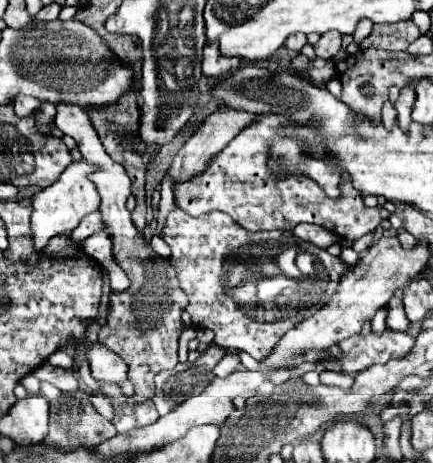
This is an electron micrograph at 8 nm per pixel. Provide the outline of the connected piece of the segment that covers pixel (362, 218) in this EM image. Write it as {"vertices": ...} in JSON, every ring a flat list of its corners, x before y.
{"vertices":[[268,114,258,122,246,126,246,130,238,134,238,138,234,138,218,156,214,156,204,174,174,186,176,204,190,216,202,216,212,210,226,212,236,224,250,232,294,230,296,224,310,222,354,242,378,228,378,224,382,222,378,208,364,206,364,200,360,192,352,188,348,174,342,175,342,198,338,200,328,198,322,188,306,176,288,176,284,180,274,180,268,170,268,148,274,130,282,124,282,120,284,118,276,114]]}

